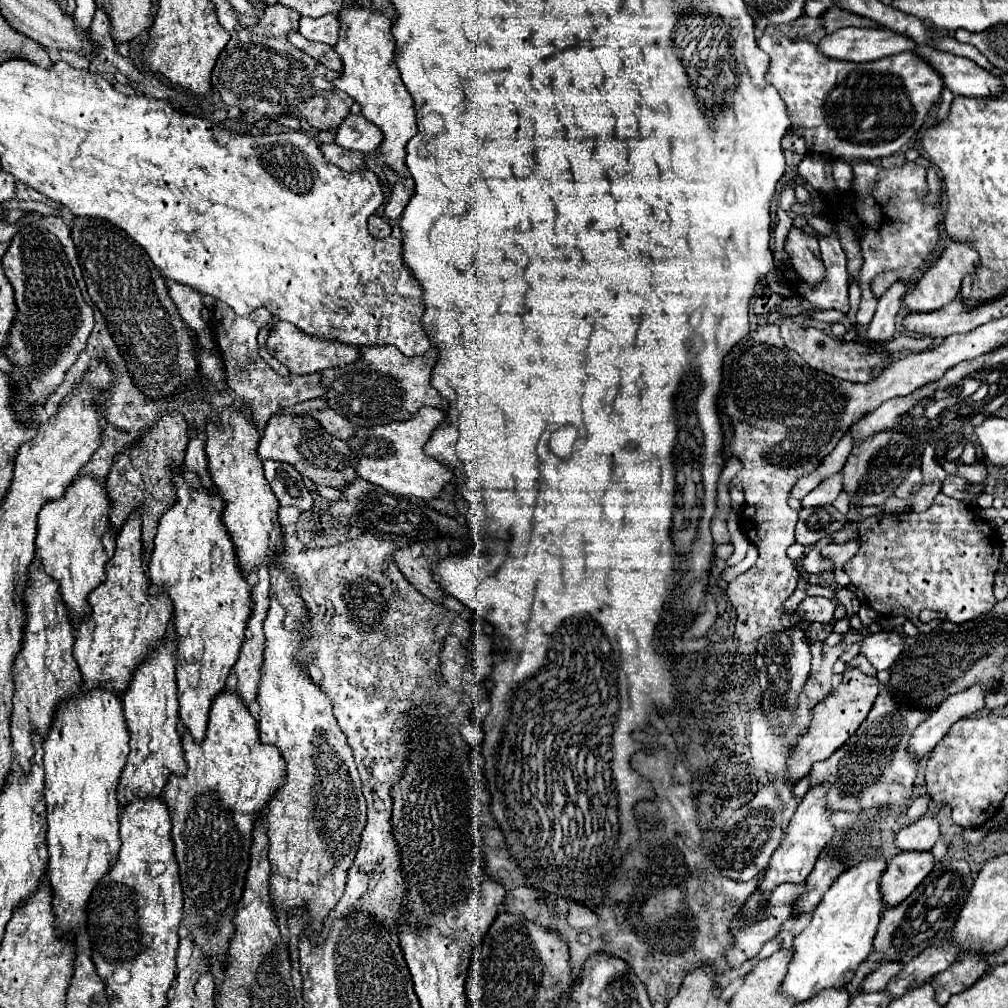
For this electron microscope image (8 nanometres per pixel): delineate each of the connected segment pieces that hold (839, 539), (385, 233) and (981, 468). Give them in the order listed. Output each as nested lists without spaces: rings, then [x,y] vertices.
[[[846,522],[844,528],[832,532],[832,542],[834,544],[844,544],[848,540],[856,540],[858,538],[858,524],[856,522]]]
[[[372,216],[370,220],[368,220],[368,228],[370,228],[370,234],[372,236],[376,236],[376,238],[388,238],[390,236],[390,232],[392,232],[392,228],[390,228],[390,224],[386,222],[386,220],[382,220],[380,216]]]
[[[956,462],[958,466],[958,474],[962,478],[966,478],[970,484],[984,484],[986,480],[986,466],[982,462],[976,462],[976,464],[962,464],[962,462]]]

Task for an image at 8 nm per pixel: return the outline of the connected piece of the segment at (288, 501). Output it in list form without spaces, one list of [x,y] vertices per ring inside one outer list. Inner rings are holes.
[[[266,460],[264,462],[264,476],[270,482],[270,488],[272,488],[274,496],[278,498],[280,506],[298,506],[300,510],[308,510],[312,506],[312,496],[306,490],[302,476],[290,464]],[[290,488],[296,488],[300,492],[300,496],[298,498],[290,496]]]

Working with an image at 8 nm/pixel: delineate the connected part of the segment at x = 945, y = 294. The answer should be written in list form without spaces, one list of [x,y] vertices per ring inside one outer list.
[[[950,236],[946,238],[944,250],[940,252],[940,256],[934,260],[934,264],[922,274],[922,278],[912,286],[912,292],[908,292],[904,296],[904,304],[914,310],[914,312],[930,312],[930,310],[938,310],[942,306],[946,306],[948,302],[952,302],[958,292],[960,292],[960,282],[966,274],[974,272],[978,266],[978,252],[976,248],[972,248],[970,244],[960,244],[958,240],[952,240]]]

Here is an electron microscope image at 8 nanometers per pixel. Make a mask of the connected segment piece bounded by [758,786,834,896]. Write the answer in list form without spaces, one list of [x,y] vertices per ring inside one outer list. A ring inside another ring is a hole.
[[[828,786],[810,788],[806,792],[806,796],[802,798],[802,802],[798,804],[798,808],[796,808],[786,832],[784,832],[780,846],[772,854],[770,866],[764,870],[764,876],[760,878],[760,884],[758,884],[760,894],[768,896],[768,892],[772,892],[782,882],[802,884],[806,880],[806,876],[812,872],[814,862],[818,860],[822,848],[830,842],[830,838],[834,834],[834,826],[828,822],[830,810],[826,808],[826,790],[828,790]]]

